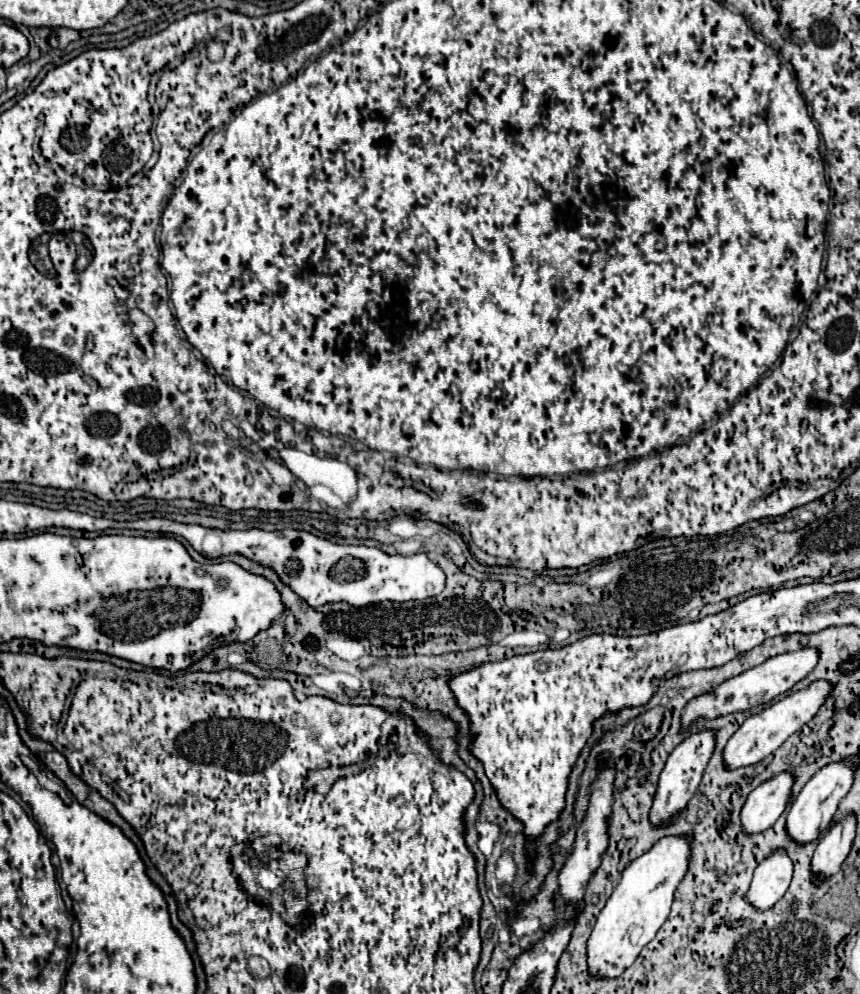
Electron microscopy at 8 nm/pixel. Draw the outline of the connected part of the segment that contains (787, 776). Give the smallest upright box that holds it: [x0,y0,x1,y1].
[742,772,794,832]

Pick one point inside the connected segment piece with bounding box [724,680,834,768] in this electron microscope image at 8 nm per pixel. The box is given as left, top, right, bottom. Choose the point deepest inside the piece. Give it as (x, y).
(760, 735)

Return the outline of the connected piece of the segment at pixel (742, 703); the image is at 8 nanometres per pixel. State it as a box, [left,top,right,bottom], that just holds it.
[682,646,820,728]

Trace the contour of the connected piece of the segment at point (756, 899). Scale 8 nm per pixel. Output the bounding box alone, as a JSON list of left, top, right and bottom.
[748,848,794,910]

